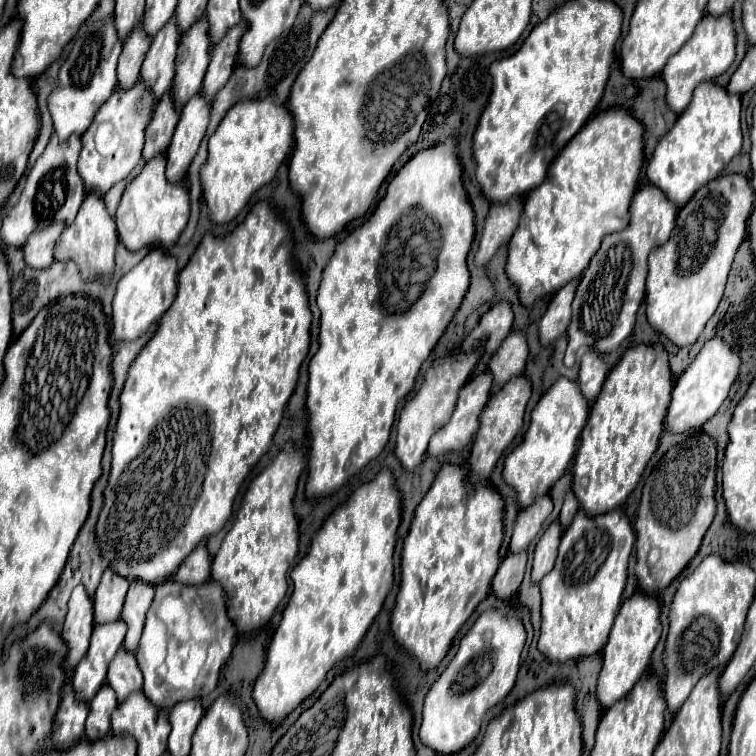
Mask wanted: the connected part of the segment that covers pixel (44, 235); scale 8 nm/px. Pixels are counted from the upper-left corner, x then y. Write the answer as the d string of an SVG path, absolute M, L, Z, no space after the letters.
M50 225L48 229L36 231L28 237L26 245L22 247L24 251L24 263L26 267L32 269L44 269L48 265L52 265L54 261L54 245L58 235L62 233L66 225Z

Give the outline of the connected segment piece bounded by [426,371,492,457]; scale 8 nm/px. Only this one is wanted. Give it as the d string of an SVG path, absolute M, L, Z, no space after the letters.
M486 371L480 377L474 377L468 381L458 395L456 409L450 417L450 421L438 429L428 443L426 455L428 457L438 457L450 451L462 451L474 437L478 429L478 417L484 405L490 399L490 389L492 389L492 375Z

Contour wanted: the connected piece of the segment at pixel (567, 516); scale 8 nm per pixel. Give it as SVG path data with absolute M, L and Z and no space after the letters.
M568 491L568 493L566 493L566 497L564 497L562 511L560 511L560 523L562 523L562 527L564 527L564 529L572 523L572 517L576 515L576 511L578 511L578 501L576 501L576 495L574 495L572 491Z

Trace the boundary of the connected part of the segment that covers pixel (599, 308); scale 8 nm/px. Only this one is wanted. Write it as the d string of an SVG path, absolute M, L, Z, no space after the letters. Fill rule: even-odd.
M646 185L636 191L630 201L630 221L622 231L604 237L600 249L584 271L572 303L572 319L568 325L568 349L564 363L572 367L576 355L584 347L594 347L600 353L612 353L632 333L636 311L644 299L646 257L652 249L664 245L674 229L678 209L656 187Z

